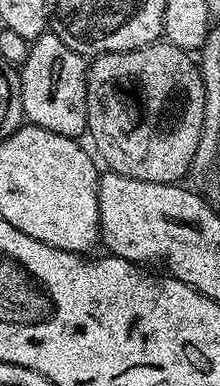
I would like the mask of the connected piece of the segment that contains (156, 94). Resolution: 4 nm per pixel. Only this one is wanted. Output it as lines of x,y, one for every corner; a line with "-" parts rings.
169,43
145,45
142,49
120,51
119,53
101,53
89,62
86,70
86,127
88,137
94,140
93,148
98,148
97,156
107,161
109,168
115,173
123,173
136,179
144,179
152,183
173,185
181,182
190,172
190,164
196,155
196,143
200,143
200,127
204,123
204,83
202,73
198,70
195,58
187,50
178,49

